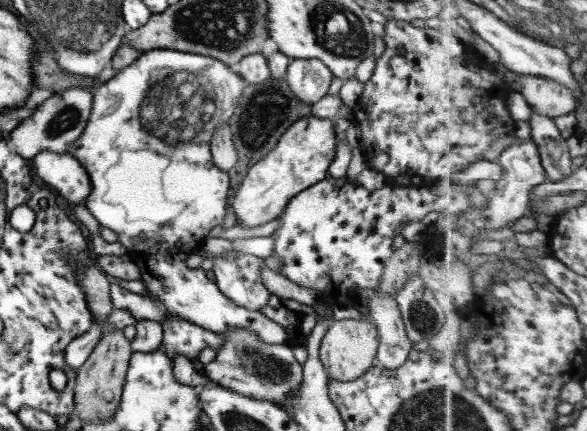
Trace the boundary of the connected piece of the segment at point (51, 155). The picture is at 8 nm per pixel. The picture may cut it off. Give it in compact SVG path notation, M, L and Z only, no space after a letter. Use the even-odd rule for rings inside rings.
M40 151L28 161L36 179L54 190L64 204L83 205L90 192L86 173L74 157L64 153Z

